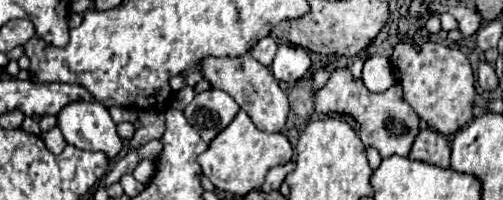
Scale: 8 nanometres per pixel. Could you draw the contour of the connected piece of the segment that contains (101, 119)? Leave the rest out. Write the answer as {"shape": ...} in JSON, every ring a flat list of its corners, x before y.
{"shape":[[78,99,64,105,56,117,66,143,84,151,102,151,108,159,120,153,122,139,104,105]]}

